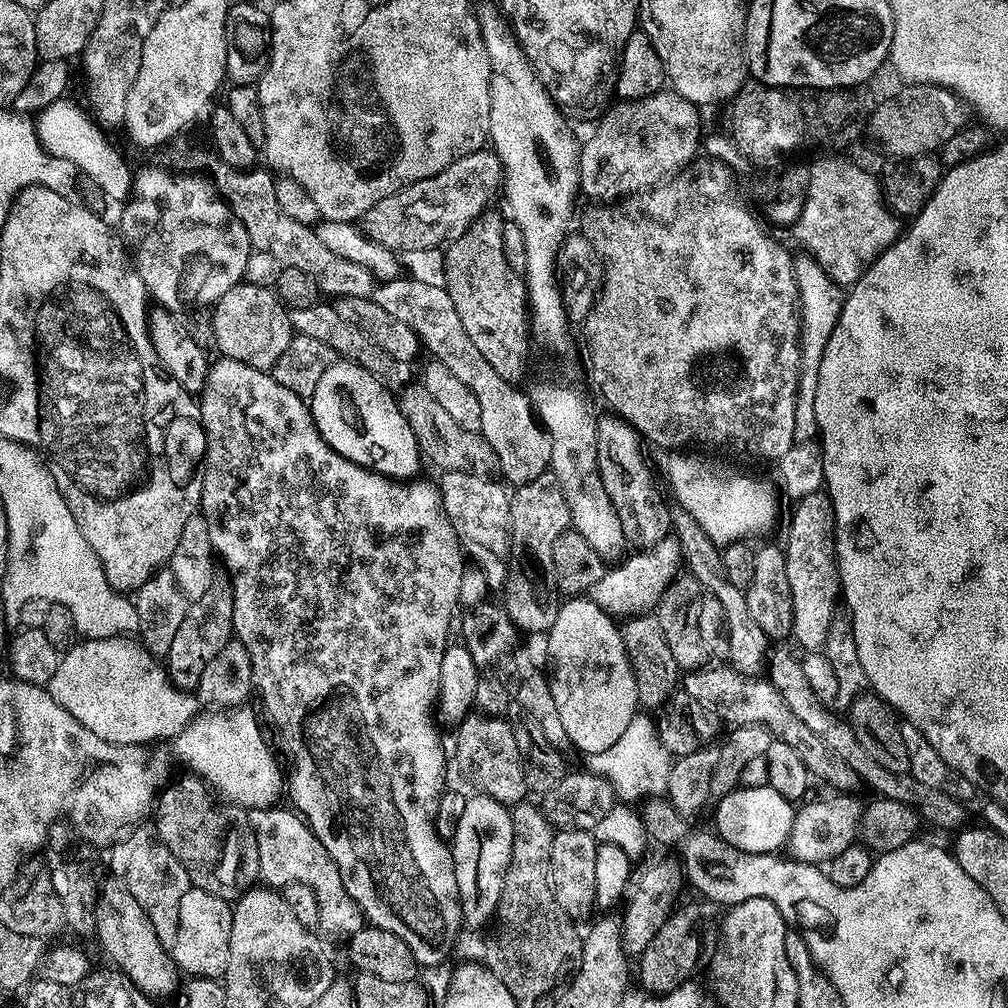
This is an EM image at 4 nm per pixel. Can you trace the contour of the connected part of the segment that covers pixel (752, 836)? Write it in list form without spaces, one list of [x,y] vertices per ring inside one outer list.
[[[737,787],[717,801],[715,833],[728,845],[746,853],[775,853],[787,843],[796,810],[791,801],[783,798],[773,787]]]

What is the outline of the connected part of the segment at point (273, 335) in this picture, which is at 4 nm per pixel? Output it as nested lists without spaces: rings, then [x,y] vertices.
[[[241,282],[218,298],[212,312],[212,336],[221,357],[246,362],[263,372],[269,371],[282,358],[293,338],[289,309],[271,287]]]

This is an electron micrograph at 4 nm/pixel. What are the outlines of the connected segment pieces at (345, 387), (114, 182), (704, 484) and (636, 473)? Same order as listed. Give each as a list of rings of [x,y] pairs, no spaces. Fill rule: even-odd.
[[[340,358],[336,363],[322,374],[318,382],[318,390],[310,398],[312,417],[318,426],[318,434],[333,448],[342,458],[346,458],[355,464],[361,464],[363,468],[371,468],[389,478],[412,478],[422,465],[420,448],[414,438],[414,430],[406,422],[402,414],[397,397],[374,374],[362,370],[362,366],[352,364],[349,360]]]
[[[61,98],[50,102],[35,117],[36,133],[40,144],[52,156],[66,158],[66,162],[74,162],[77,173],[87,183],[96,185],[105,197],[124,202],[133,195],[132,182],[133,169],[128,169],[126,161],[120,157],[98,129],[92,125],[91,120],[82,112],[79,112],[68,98]]]
[[[672,450],[668,456],[668,480],[672,483],[675,503],[706,530],[718,546],[747,541],[748,536],[760,536],[776,524],[776,506],[764,493],[765,482],[756,476],[747,476],[728,464],[695,456],[692,450]]]
[[[615,415],[612,416],[606,417],[604,421],[601,419],[596,426],[598,470],[602,478],[602,486],[606,488],[606,494],[610,496],[610,502],[618,514],[618,522],[622,522],[622,534],[625,541],[629,545],[633,544],[633,549],[650,550],[658,542],[662,542],[662,538],[670,535],[670,510],[668,506],[664,506],[664,500],[660,497],[655,482],[652,481],[652,472],[648,469],[643,454],[640,453],[641,437],[631,424],[617,418]]]

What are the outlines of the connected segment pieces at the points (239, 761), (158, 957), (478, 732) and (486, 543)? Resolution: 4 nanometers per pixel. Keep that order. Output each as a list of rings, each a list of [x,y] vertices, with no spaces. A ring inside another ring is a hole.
[[[232,706],[227,710],[208,710],[205,716],[189,719],[184,731],[174,738],[176,756],[185,764],[185,769],[191,770],[199,776],[209,788],[220,792],[232,804],[241,804],[244,810],[253,808],[271,808],[286,788],[286,776],[276,765],[272,752],[266,741],[260,737],[260,724],[248,706]]]
[[[109,875],[108,881],[101,883],[96,898],[96,930],[95,939],[100,939],[100,948],[113,960],[115,967],[136,984],[144,992],[154,998],[166,996],[176,988],[178,969],[172,961],[169,949],[158,942],[158,934],[154,934],[154,926],[150,926],[150,918],[146,918],[146,910],[134,902],[134,894],[126,890],[126,886],[117,876]]]
[[[469,714],[459,721],[456,732],[456,760],[464,771],[464,776],[473,784],[477,793],[494,798],[498,803],[511,806],[519,804],[529,795],[528,787],[524,781],[522,758],[518,754],[518,742],[514,742],[514,727],[507,724],[507,719],[498,716],[485,716]]]
[[[444,472],[441,477],[441,480],[438,480],[440,501],[463,551],[470,557],[471,563],[472,560],[476,563],[473,565],[482,573],[484,583],[489,589],[503,589],[510,571],[509,489],[492,476]]]

